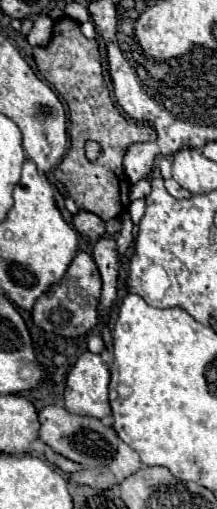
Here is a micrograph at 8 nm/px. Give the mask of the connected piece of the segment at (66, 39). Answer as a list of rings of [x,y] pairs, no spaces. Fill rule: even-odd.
[[[62,17],[54,23],[52,41],[46,47],[34,47],[34,61],[44,79],[54,85],[70,109],[70,151],[54,169],[56,181],[66,187],[68,197],[74,199],[80,211],[96,213],[104,221],[118,217],[130,205],[130,181],[122,167],[126,147],[138,141],[156,141],[154,127],[128,121],[116,109],[104,81],[98,39],[86,39],[74,19]],[[88,139],[102,145],[102,155],[94,163],[90,163],[84,155],[84,143]]]

